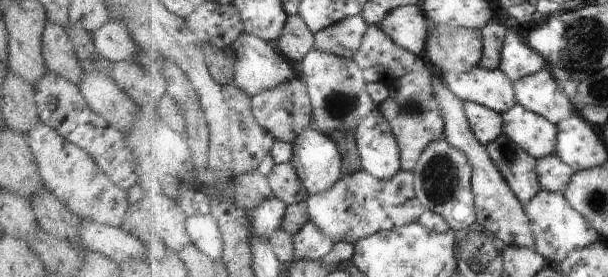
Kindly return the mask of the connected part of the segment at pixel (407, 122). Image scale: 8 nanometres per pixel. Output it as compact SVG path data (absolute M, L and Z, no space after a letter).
M416 68L388 86L390 96L379 107L383 109L385 117L389 117L393 131L401 143L403 169L413 171L421 159L421 153L427 149L427 145L446 136L445 116L441 103L437 101L435 77L431 71L419 71Z

